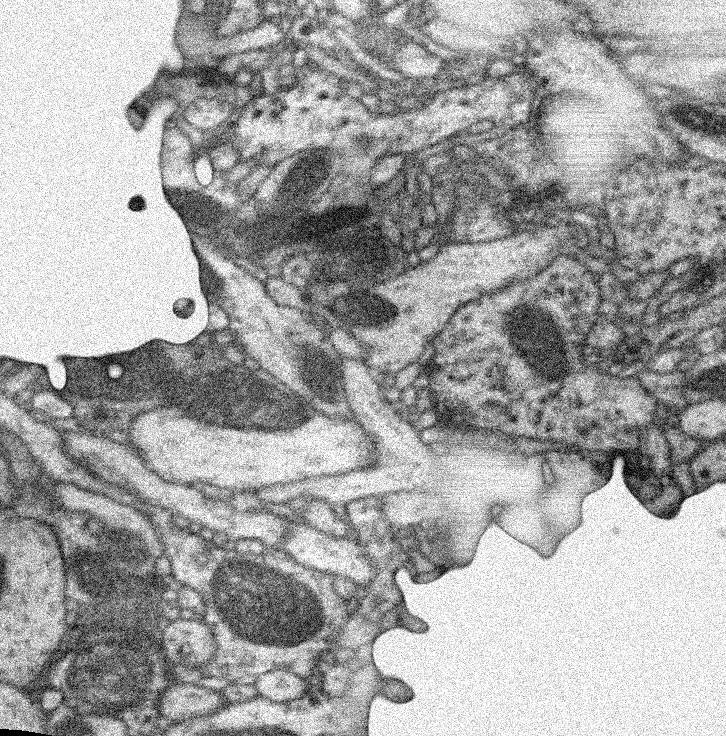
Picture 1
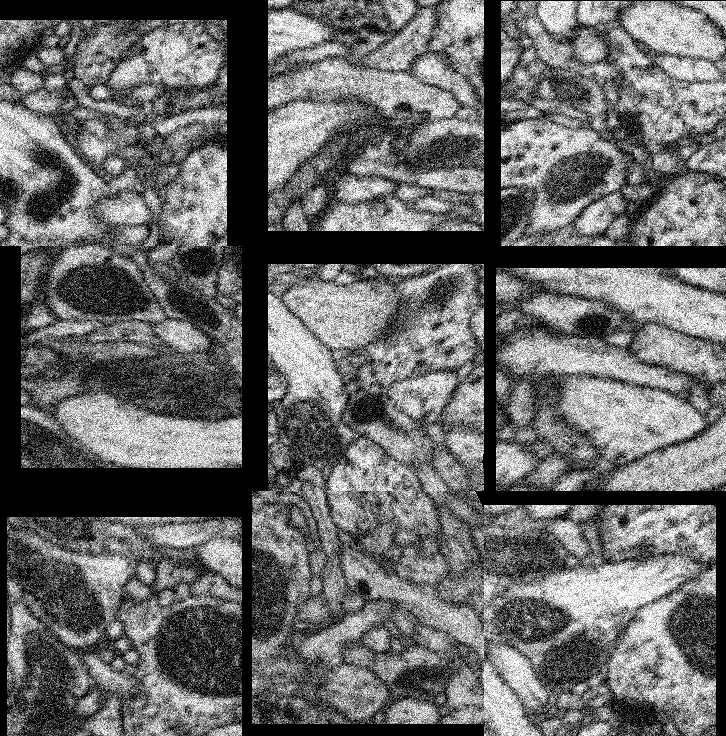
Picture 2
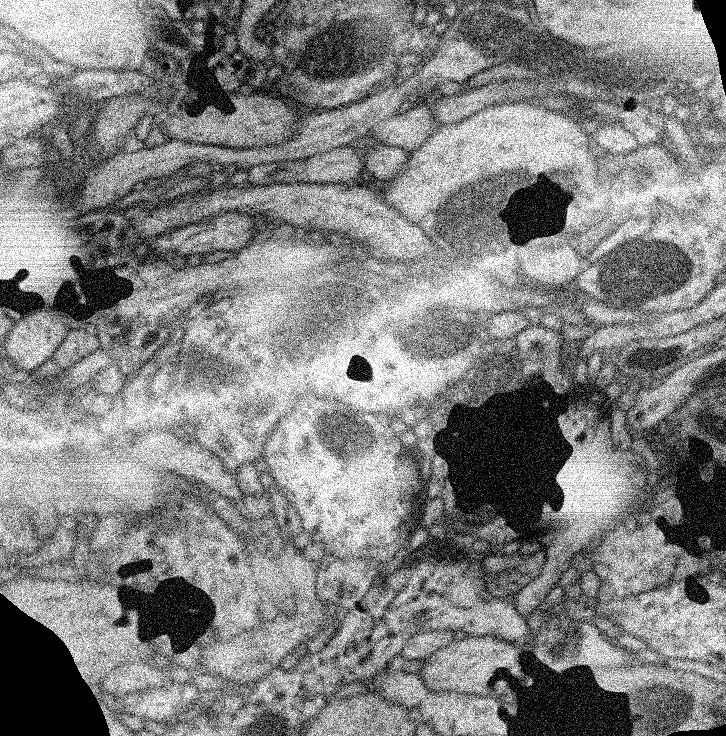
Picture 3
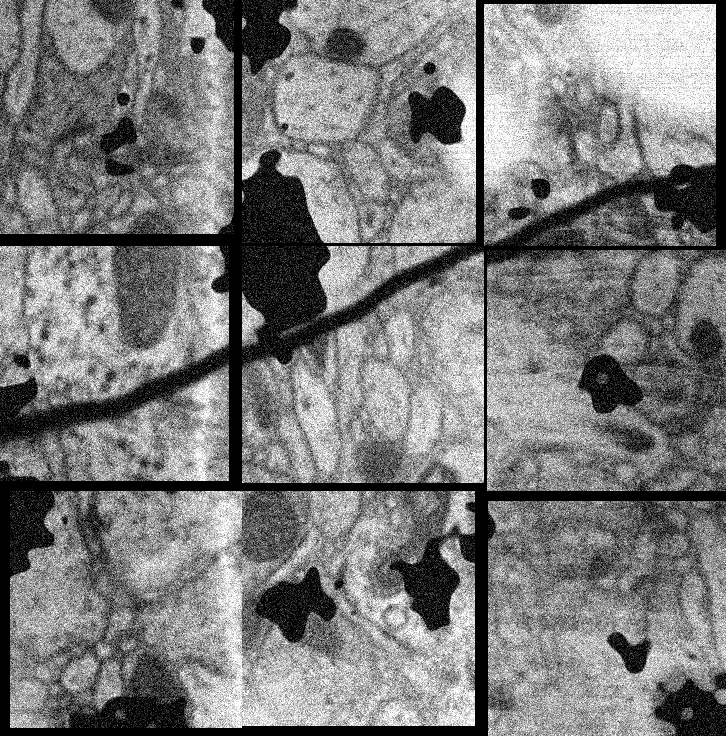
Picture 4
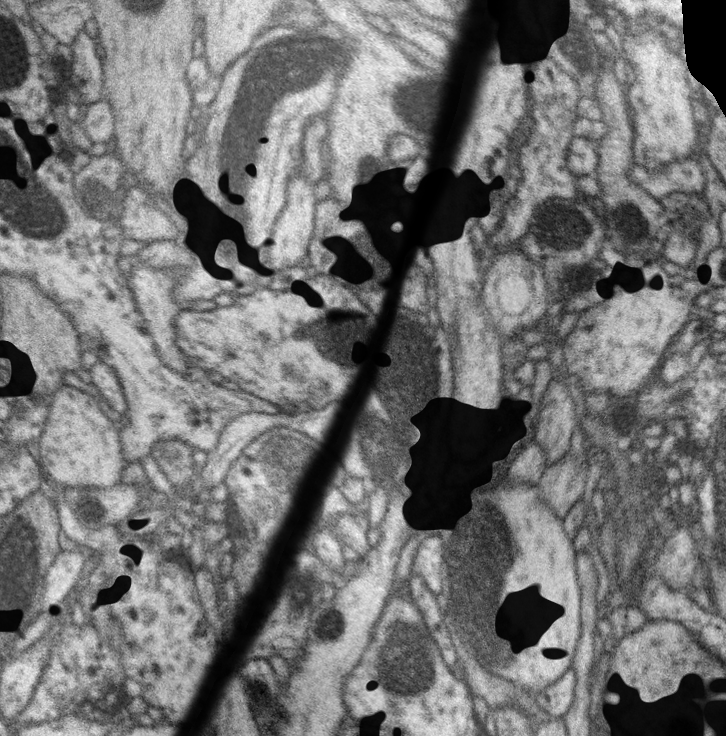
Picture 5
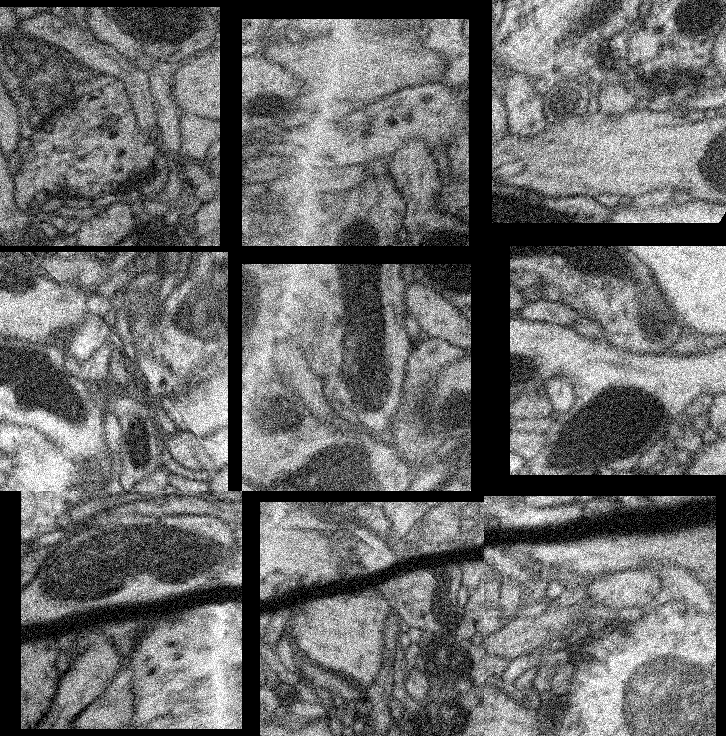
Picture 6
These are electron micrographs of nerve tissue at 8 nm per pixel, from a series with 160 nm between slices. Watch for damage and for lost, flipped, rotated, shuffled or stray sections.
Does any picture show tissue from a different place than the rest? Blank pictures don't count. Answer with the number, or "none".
4

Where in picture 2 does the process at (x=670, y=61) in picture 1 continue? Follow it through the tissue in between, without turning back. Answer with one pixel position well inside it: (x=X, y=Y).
(x=424, y=398)

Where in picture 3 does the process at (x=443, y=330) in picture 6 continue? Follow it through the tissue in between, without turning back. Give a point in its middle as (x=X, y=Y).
(x=161, y=449)

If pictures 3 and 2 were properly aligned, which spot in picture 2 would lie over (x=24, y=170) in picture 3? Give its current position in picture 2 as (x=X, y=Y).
(x=337, y=160)

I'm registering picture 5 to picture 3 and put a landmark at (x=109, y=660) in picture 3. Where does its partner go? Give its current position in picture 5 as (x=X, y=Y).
(x=128, y=71)

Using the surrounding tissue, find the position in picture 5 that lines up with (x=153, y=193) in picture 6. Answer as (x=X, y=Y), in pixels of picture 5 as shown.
(x=212, y=541)

